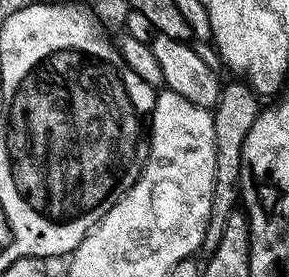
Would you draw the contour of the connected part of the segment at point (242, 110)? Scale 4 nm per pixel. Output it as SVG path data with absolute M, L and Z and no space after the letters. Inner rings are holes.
M248 84L229 85L221 97L221 106L213 113L213 126L217 140L217 166L215 167L215 183L213 184L213 202L209 226L205 228L204 244L215 247L221 241L223 231L229 226L234 216L233 208L239 205L239 186L241 183L241 160L243 159L243 143L247 131L259 112L258 98Z

